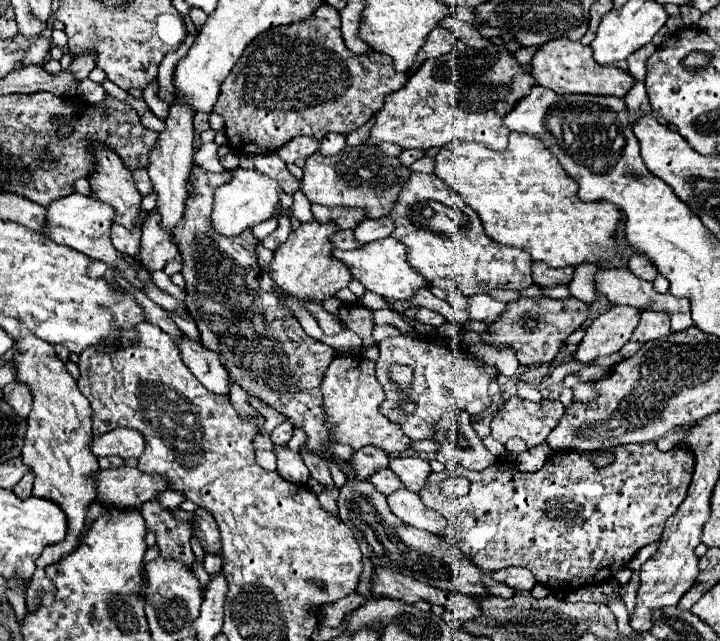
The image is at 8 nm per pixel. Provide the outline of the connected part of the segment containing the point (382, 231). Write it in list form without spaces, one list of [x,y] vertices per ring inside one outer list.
[[[377,218],[377,220],[361,220],[359,226],[353,230],[355,240],[365,244],[365,242],[373,242],[373,240],[381,240],[391,236],[391,232],[395,230],[391,218]]]

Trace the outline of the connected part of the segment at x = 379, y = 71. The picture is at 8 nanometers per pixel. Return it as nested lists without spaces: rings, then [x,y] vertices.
[[[323,2],[309,18],[271,28],[269,32],[263,32],[253,40],[243,56],[237,60],[229,76],[221,84],[219,100],[213,106],[213,112],[221,114],[225,120],[225,134],[231,152],[235,154],[271,154],[277,152],[283,144],[287,144],[295,136],[313,136],[315,140],[325,138],[325,134],[349,134],[355,128],[363,126],[373,112],[377,112],[383,104],[383,96],[397,92],[405,86],[405,82],[419,70],[419,66],[427,58],[441,58],[453,50],[453,44],[457,36],[453,36],[447,28],[435,28],[427,42],[423,44],[421,52],[417,52],[413,66],[407,72],[395,72],[389,64],[389,56],[369,52],[365,56],[357,56],[349,52],[349,48],[343,42],[339,24],[333,24],[333,20],[341,20],[339,12]]]

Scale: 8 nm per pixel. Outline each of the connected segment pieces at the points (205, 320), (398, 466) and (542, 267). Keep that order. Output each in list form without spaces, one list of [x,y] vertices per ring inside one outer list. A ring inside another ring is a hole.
[[[193,168],[191,180],[195,184],[195,190],[193,190],[193,196],[187,200],[185,220],[181,220],[181,226],[177,226],[175,244],[177,244],[181,258],[183,258],[181,272],[183,272],[185,282],[187,282],[185,306],[189,310],[189,314],[193,316],[193,320],[197,322],[201,342],[205,344],[205,348],[219,354],[219,360],[225,366],[229,378],[237,380],[237,384],[241,384],[241,388],[247,394],[261,398],[265,404],[269,404],[277,412],[285,414],[295,426],[301,426],[309,436],[305,444],[311,450],[327,452],[323,448],[323,442],[331,440],[331,438],[325,432],[319,384],[321,384],[321,376],[325,374],[331,360],[335,358],[335,352],[331,346],[307,336],[303,332],[303,328],[299,326],[299,322],[295,320],[295,316],[289,310],[281,308],[273,294],[263,292],[259,288],[257,280],[259,280],[261,268],[259,268],[257,256],[255,256],[257,240],[253,238],[251,230],[241,232],[241,236],[235,236],[235,238],[223,238],[223,236],[217,236],[213,232],[213,228],[209,224],[213,188],[217,188],[217,184],[225,184],[225,180],[229,180],[229,172],[209,174],[209,172],[201,172],[201,168]]]
[[[405,456],[405,458],[391,458],[389,468],[395,476],[403,482],[403,486],[411,492],[419,492],[431,474],[431,466],[427,460],[419,456]]]
[[[533,262],[531,276],[533,276],[535,284],[541,284],[541,286],[569,284],[573,278],[573,268],[567,266],[561,270],[561,268],[549,268],[547,264],[541,264],[541,262]]]

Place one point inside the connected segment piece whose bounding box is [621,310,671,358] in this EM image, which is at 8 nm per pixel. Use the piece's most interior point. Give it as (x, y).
(652, 325)

